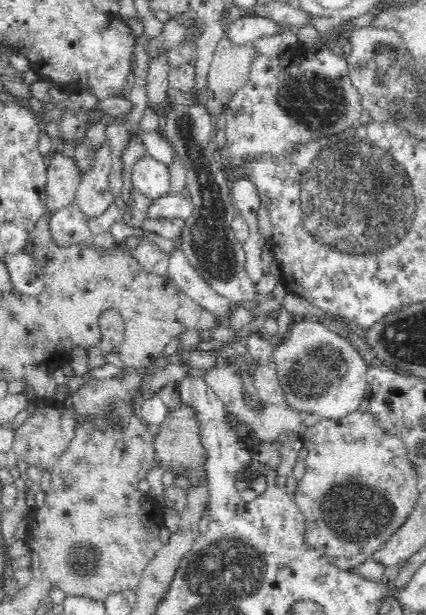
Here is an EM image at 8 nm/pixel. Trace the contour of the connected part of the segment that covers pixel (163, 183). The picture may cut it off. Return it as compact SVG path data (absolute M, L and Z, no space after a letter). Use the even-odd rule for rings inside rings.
M150 155L133 165L132 180L134 187L152 201L169 195L170 168Z

